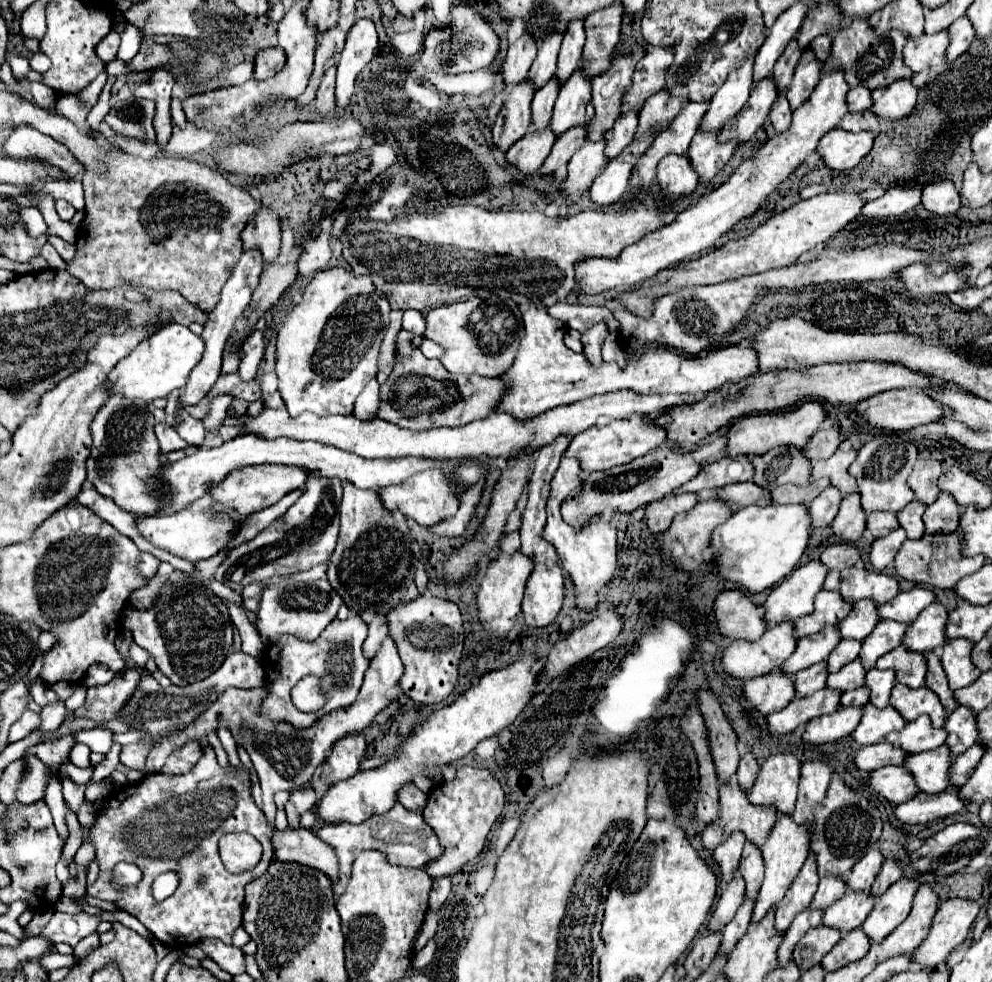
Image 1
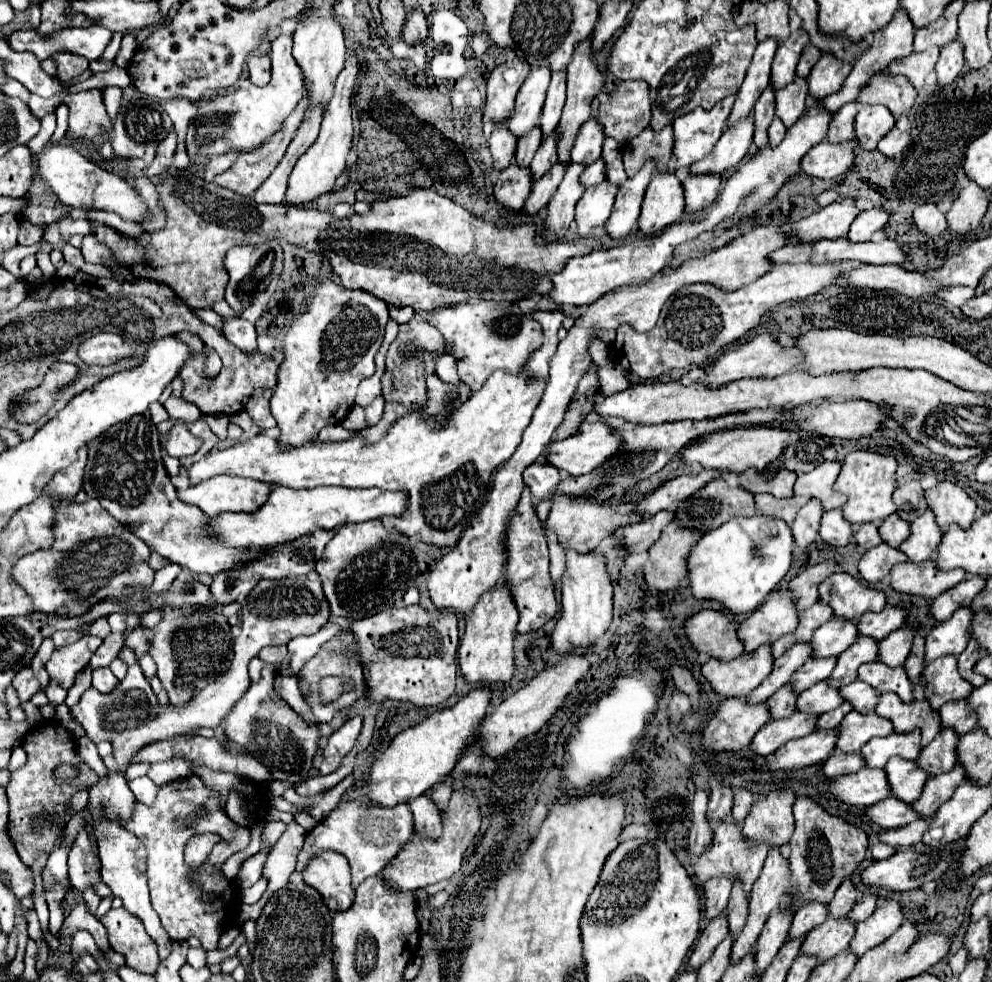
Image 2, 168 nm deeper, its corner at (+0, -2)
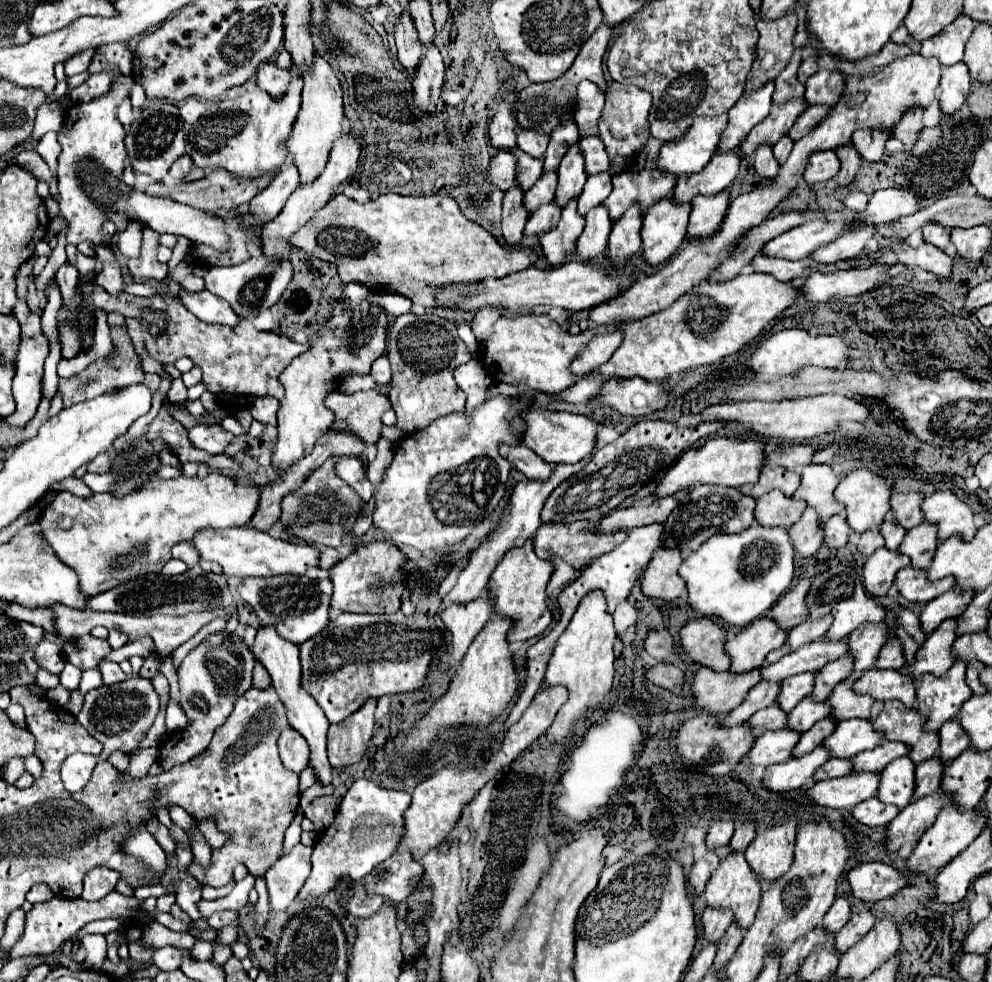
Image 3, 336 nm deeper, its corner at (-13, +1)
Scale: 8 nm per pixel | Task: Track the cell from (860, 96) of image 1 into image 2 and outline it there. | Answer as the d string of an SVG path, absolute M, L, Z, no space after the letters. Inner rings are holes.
M858 102L844 104L830 124L828 140L830 142L844 142L844 140L854 138L854 118L856 118L856 114L858 114Z

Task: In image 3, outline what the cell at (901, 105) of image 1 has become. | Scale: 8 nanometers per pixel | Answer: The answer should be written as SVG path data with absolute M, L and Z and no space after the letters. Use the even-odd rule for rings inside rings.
M859 129L853 133L851 143L855 143L855 149L859 155L869 163L879 163L885 151L885 141L889 139L891 131L865 131Z

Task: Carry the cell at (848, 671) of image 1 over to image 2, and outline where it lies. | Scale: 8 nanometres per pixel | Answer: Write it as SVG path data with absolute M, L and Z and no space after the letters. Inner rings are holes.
M822 680L816 686L804 690L798 698L798 710L812 712L812 714L824 714L828 710L834 710L844 702L842 694L838 694L840 688L830 686L830 680Z

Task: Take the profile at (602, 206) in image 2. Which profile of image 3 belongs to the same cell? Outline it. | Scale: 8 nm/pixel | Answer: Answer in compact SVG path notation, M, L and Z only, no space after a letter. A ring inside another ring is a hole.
M597 205L587 213L585 229L583 229L581 237L577 239L577 253L585 261L595 259L599 253L603 253L607 249L611 225L613 223L609 219L609 211L603 205Z

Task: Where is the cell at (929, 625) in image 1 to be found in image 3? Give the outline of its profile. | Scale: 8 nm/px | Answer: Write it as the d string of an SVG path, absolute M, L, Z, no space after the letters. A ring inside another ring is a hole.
M891 639L889 643L885 643L883 651L879 651L879 659L875 661L875 667L877 669L901 669L903 665L905 665L903 649L897 639Z

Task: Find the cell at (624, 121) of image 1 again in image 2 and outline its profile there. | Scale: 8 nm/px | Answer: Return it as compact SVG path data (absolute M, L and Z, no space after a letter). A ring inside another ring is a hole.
M600 158L600 160L592 162L590 166L586 166L586 170L584 170L584 174L582 174L582 184L592 186L592 184L602 182L604 178L606 178L606 164L604 164L604 160Z

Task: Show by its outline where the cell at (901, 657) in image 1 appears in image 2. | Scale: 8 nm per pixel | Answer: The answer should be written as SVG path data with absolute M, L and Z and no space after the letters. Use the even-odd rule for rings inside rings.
M868 662L868 664L858 668L858 678L872 684L878 690L878 694L894 692L904 702L914 700L912 682L910 682L910 678L906 678L906 668L904 666L890 668L884 662Z

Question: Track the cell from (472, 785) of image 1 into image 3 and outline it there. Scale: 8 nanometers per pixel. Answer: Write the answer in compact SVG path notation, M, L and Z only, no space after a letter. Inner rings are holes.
M395 853L391 859L373 867L361 883L367 895L381 895L393 903L401 903L411 895L411 887L415 885L415 879L421 879L421 875L423 867L415 863L409 853Z

